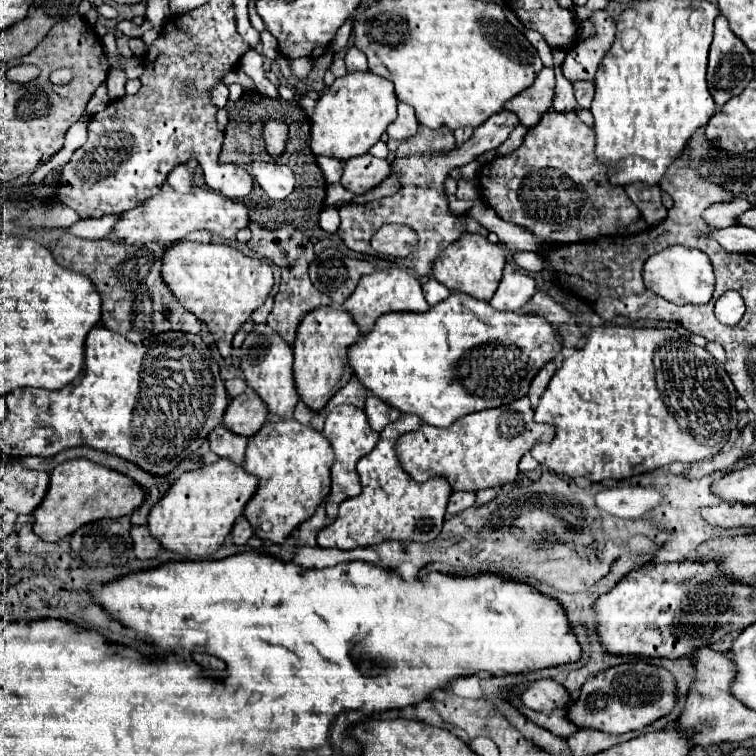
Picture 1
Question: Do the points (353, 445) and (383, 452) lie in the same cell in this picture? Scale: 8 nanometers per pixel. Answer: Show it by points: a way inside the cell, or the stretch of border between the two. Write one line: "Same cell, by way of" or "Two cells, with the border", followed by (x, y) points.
Two cells, with the border (346, 500), (347, 498), (354, 498), (361, 493), (362, 488), (356, 467), (359, 460), (371, 452), (377, 445), (380, 433)

